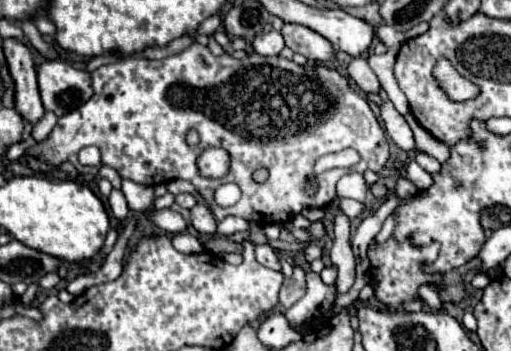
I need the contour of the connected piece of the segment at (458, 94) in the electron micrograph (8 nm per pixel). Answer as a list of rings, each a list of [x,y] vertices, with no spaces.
[[[438,60],[436,68],[434,68],[434,76],[440,82],[440,86],[448,92],[450,100],[468,100],[474,98],[478,94],[478,86],[474,86],[472,82],[468,82],[466,78],[462,78],[448,60]]]

